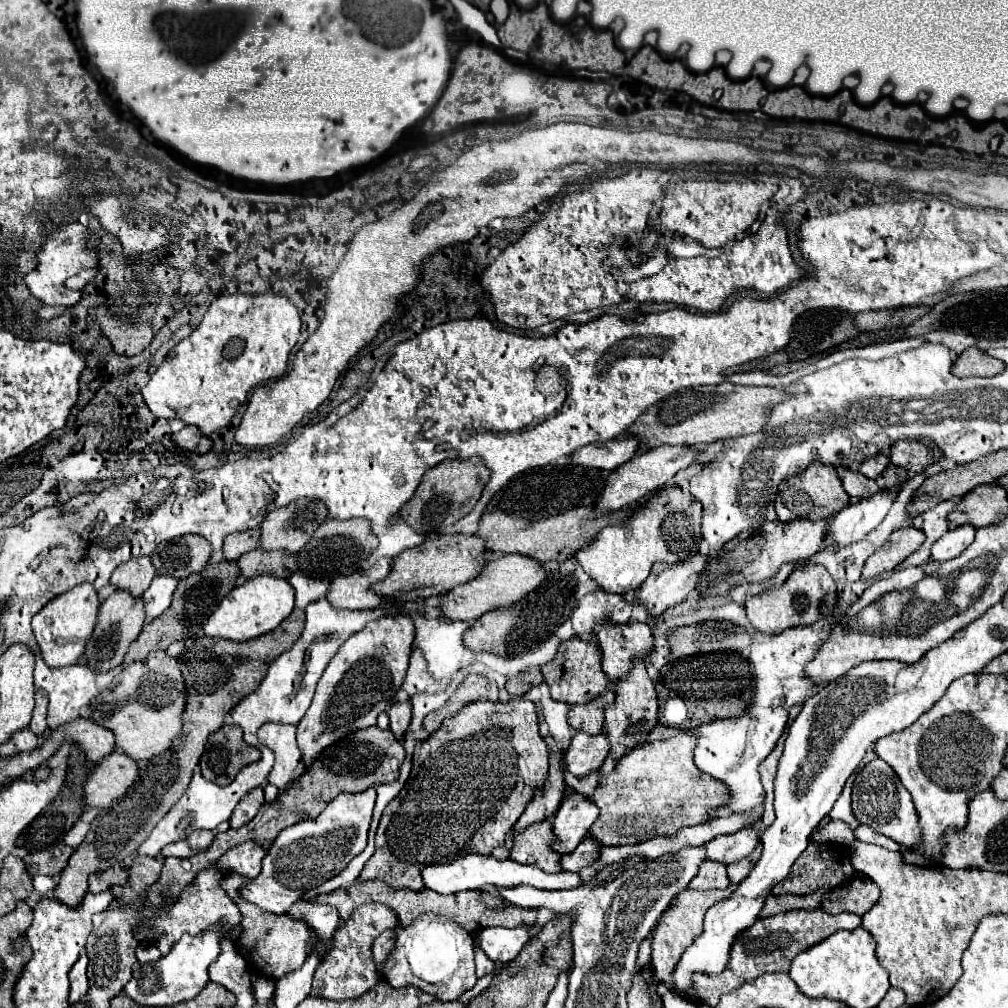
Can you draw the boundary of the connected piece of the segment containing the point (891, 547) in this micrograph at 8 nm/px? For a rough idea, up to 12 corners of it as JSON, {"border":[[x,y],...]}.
{"border":[[914,527],[894,531],[868,557],[862,579],[896,569],[922,547]]}

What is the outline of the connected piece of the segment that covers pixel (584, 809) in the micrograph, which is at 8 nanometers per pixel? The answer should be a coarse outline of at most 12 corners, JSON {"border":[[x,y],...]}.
{"border":[[582,793],[562,801],[554,819],[558,853],[572,853],[598,819]]}

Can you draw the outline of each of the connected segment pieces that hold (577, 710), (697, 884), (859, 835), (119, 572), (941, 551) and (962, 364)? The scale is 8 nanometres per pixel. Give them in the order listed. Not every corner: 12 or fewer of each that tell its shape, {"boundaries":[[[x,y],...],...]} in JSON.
{"boundaries":[[[614,691],[602,693],[586,705],[570,705],[570,725],[598,735],[604,709],[614,703]],[[702,861],[692,889],[728,887],[726,865]],[[866,825],[854,831],[856,839],[880,845],[888,851],[900,851],[890,837],[876,835]],[[150,557],[118,565],[110,577],[116,589],[140,597],[156,571]],[[962,525],[932,545],[932,559],[948,561],[972,545],[976,529]],[[976,347],[954,361],[956,377],[994,377],[1006,365]]]}

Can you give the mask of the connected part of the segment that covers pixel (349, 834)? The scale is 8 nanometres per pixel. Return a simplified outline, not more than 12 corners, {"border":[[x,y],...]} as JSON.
{"border":[[376,789],[286,827],[240,897],[280,915],[366,847]]}

